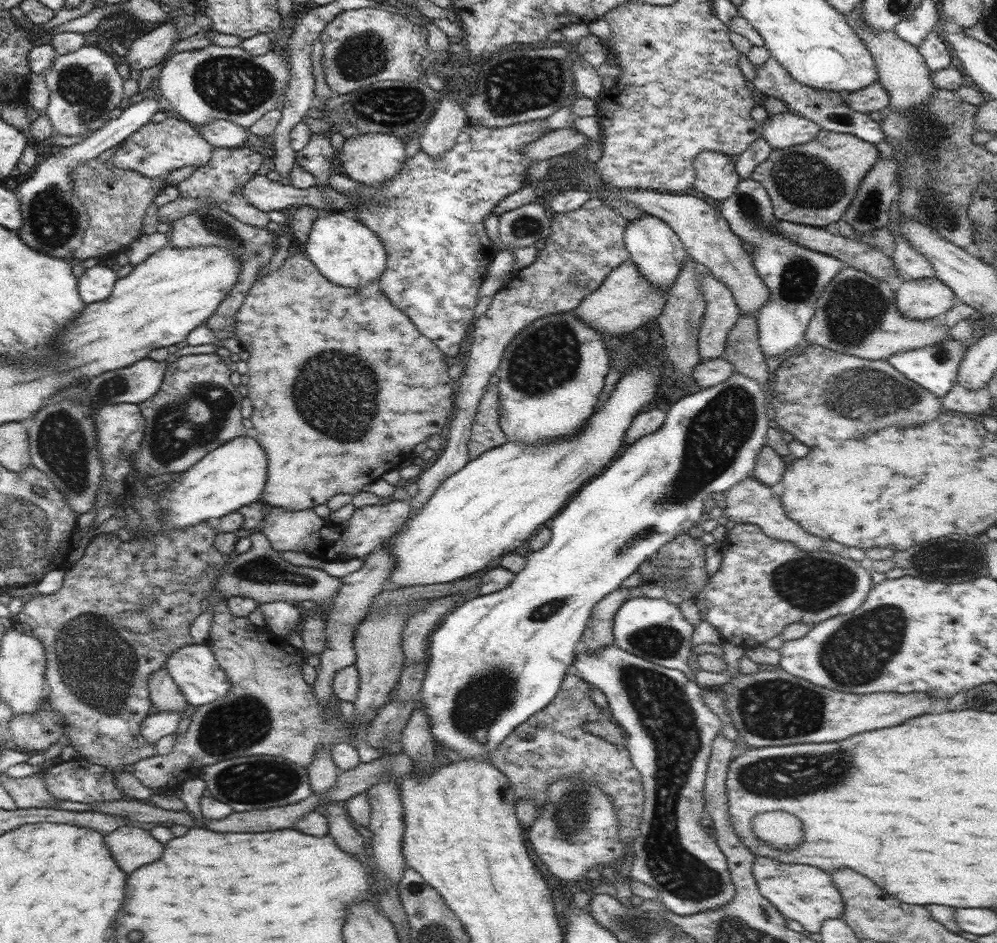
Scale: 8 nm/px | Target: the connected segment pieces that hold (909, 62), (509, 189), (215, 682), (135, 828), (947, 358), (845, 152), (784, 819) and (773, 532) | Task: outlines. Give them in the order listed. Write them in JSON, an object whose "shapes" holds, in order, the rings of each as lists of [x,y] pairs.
{"shapes":[[[[858,2],[852,11],[847,15],[848,24],[858,33],[858,36],[866,43],[866,48],[872,53],[876,61],[876,71],[878,71],[877,80],[881,86],[886,88],[890,100],[891,108],[903,112],[904,109],[915,108],[920,104],[932,99],[935,86],[931,80],[931,70],[928,68],[918,47],[910,42],[906,42],[902,37],[893,31],[874,30],[870,28],[864,18],[862,18],[862,4]]],[[[531,121],[502,128],[466,124],[460,130],[455,146],[440,160],[434,160],[421,150],[416,157],[404,162],[403,170],[393,180],[377,188],[366,187],[340,174],[330,176],[329,186],[360,197],[360,204],[353,214],[378,235],[384,246],[388,261],[384,273],[380,275],[380,289],[394,306],[410,317],[420,333],[448,356],[456,358],[468,326],[475,320],[478,291],[496,254],[484,222],[498,202],[528,182],[526,170],[532,160],[524,157],[521,151],[530,142],[549,132],[550,129],[540,122]]],[[[194,643],[176,649],[167,657],[165,668],[170,672],[170,676],[178,688],[184,693],[188,705],[193,708],[224,698],[230,693],[232,684],[230,684],[226,672],[218,665],[215,655],[207,644]]],[[[138,824],[120,826],[112,834],[104,836],[104,842],[116,860],[116,864],[124,872],[134,872],[140,864],[154,862],[160,858],[164,846],[150,833]]],[[[950,336],[946,341],[936,342],[934,345],[894,353],[888,357],[887,361],[896,370],[902,372],[906,378],[922,385],[942,400],[944,396],[948,395],[954,382],[957,382],[958,369],[969,346],[970,343],[964,343],[962,340]]],[[[822,129],[811,142],[773,149],[768,158],[756,166],[751,180],[768,192],[778,220],[831,228],[848,210],[862,180],[880,158],[874,144],[854,134]]],[[[766,812],[752,818],[752,830],[774,849],[790,850],[802,842],[802,824],[786,812]]],[[[748,476],[748,478],[740,480],[738,484],[734,484],[730,490],[726,490],[722,509],[723,514],[729,520],[758,525],[764,534],[776,540],[794,542],[798,548],[802,548],[806,552],[816,552],[816,550],[824,549],[822,547],[823,538],[806,532],[806,529],[802,528],[786,514],[778,489],[762,484],[754,476]]]]}

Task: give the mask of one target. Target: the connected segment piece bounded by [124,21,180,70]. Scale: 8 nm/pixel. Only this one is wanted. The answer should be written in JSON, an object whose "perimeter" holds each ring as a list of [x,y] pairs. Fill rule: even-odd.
{"perimeter":[[[164,21],[157,28],[134,40],[129,49],[124,51],[130,70],[142,70],[162,63],[170,54],[171,46],[178,40],[179,34],[176,23]]]}

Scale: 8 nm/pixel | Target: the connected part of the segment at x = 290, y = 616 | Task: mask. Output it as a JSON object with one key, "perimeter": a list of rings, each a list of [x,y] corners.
{"perimeter":[[[276,600],[268,604],[260,603],[257,608],[262,612],[268,629],[275,635],[292,635],[299,632],[302,627],[298,604]]]}

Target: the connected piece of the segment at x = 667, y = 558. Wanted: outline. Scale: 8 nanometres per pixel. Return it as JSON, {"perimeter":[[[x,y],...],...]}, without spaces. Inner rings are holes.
{"perimeter":[[[689,533],[676,536],[673,541],[661,546],[637,568],[643,576],[640,581],[643,597],[668,600],[676,605],[684,600],[695,601],[696,595],[703,592],[711,576],[706,572],[705,560],[704,540],[693,538]]]}

